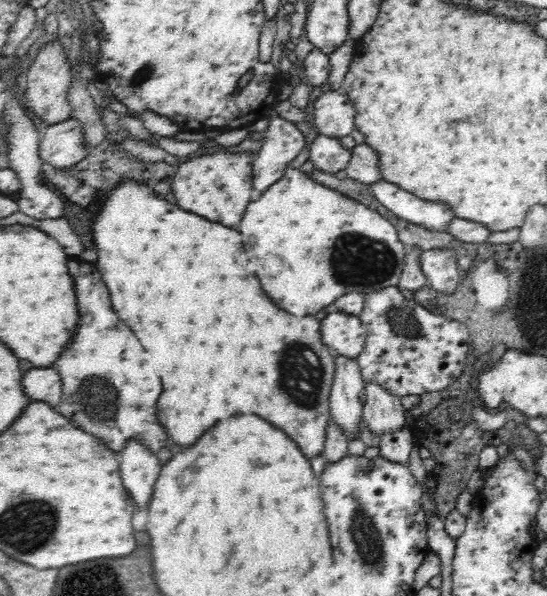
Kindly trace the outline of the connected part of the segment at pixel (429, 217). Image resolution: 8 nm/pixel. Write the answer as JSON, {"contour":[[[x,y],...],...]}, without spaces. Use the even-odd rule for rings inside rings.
{"contour":[[[387,180],[371,187],[379,201],[393,213],[429,230],[448,232],[451,224],[459,218],[453,203],[447,199],[421,198]]]}

